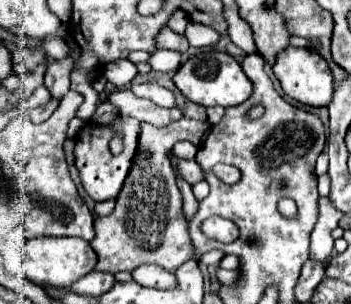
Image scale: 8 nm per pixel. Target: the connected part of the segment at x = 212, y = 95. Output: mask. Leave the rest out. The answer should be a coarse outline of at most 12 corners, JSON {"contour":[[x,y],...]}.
{"contour":[[209,50],[187,58],[173,82],[187,100],[237,106],[251,82],[237,60]]}

